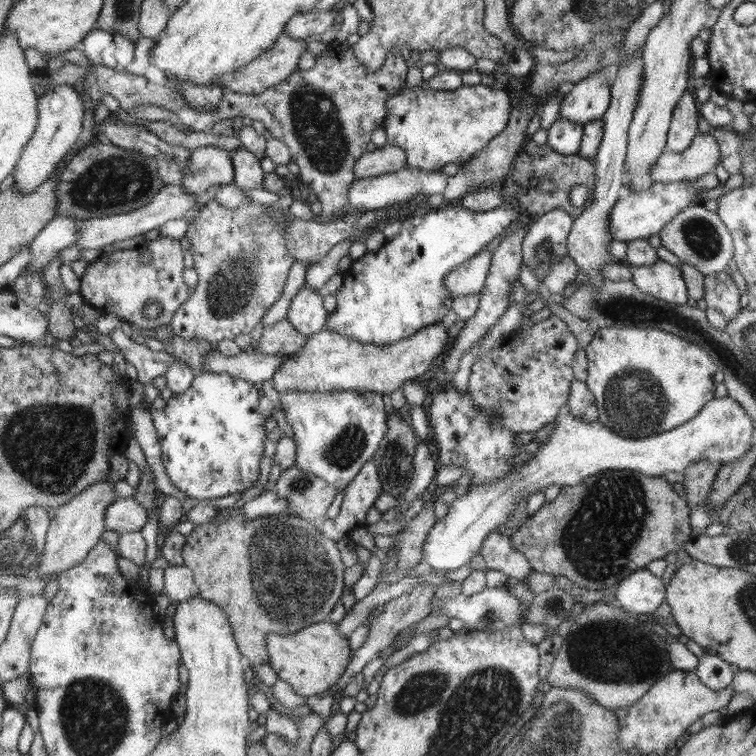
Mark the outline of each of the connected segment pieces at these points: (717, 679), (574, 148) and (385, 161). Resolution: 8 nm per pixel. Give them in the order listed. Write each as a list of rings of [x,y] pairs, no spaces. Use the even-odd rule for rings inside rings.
[[[710,652],[698,657],[698,666],[695,671],[701,682],[714,691],[727,688],[733,682],[735,673],[730,663],[724,662],[722,658]]]
[[[557,118],[548,129],[547,145],[563,154],[578,154],[583,137],[583,125]]]
[[[386,144],[372,152],[365,151],[354,165],[354,176],[360,179],[395,173],[406,165],[406,152],[400,150],[398,146]]]

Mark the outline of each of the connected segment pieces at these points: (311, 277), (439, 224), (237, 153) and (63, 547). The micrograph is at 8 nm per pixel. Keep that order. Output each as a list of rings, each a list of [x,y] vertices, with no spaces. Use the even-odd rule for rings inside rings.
[[[344,240],[336,244],[324,259],[320,259],[317,264],[310,265],[305,275],[305,286],[323,291],[326,282],[340,272],[338,262],[344,256],[349,255],[353,242],[353,240]]]
[[[444,202],[436,212],[428,212],[424,216],[411,214],[403,218],[402,230],[396,238],[387,240],[378,252],[367,252],[362,258],[354,260],[353,266],[344,272],[342,289],[335,294],[336,309],[328,313],[325,328],[338,332],[340,337],[350,341],[383,346],[401,342],[430,324],[439,324],[453,303],[450,291],[445,286],[446,276],[479,254],[498,235],[504,236],[505,230],[518,216],[516,206],[516,203],[512,203],[508,207],[475,212]]]
[[[244,148],[230,152],[234,163],[233,183],[244,190],[256,190],[264,186],[265,173],[260,168],[260,161]]]
[[[96,482],[88,486],[82,493],[72,497],[66,504],[58,507],[58,512],[50,520],[44,544],[44,554],[40,558],[37,575],[42,578],[57,578],[58,573],[68,570],[82,559],[98,544],[102,533],[106,530],[106,508],[116,502],[114,482]]]

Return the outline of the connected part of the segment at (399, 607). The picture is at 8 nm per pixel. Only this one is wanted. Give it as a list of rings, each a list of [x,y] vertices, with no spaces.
[[[418,584],[418,586],[414,586],[412,590],[408,590],[408,592],[404,592],[404,594],[389,600],[384,605],[382,614],[372,618],[371,625],[369,626],[370,630],[364,644],[353,649],[350,664],[340,678],[340,682],[336,684],[337,692],[344,690],[356,674],[360,674],[360,672],[364,671],[366,664],[368,664],[370,660],[376,660],[382,650],[386,650],[388,646],[391,646],[392,642],[394,642],[402,630],[412,626],[412,624],[416,624],[416,622],[431,614],[430,610],[432,610],[436,586],[437,585],[432,584]]]

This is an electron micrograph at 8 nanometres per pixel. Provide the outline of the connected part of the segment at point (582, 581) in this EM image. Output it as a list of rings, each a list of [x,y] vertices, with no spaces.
[[[602,470],[583,479],[577,486],[565,487],[558,496],[545,502],[535,514],[526,516],[516,532],[510,534],[512,546],[526,555],[532,569],[566,576],[570,583],[599,591],[617,587],[634,570],[642,570],[652,560],[676,553],[690,540],[690,505],[674,491],[663,476],[651,477],[633,470]]]

